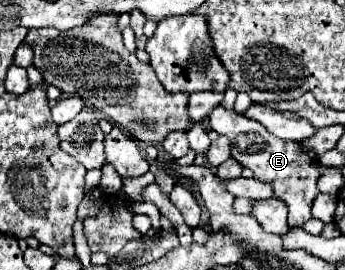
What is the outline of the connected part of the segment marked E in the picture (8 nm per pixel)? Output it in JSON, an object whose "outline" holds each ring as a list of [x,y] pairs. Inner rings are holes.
{"outline":[[[217,106],[209,116],[211,128],[217,134],[223,134],[231,140],[231,158],[237,160],[241,166],[253,170],[255,178],[261,182],[269,182],[275,186],[275,198],[281,198],[289,206],[289,224],[291,228],[303,226],[307,220],[311,220],[311,204],[317,190],[317,180],[321,172],[317,170],[317,162],[311,160],[307,154],[301,152],[301,146],[289,140],[279,140],[263,124],[257,120],[245,118],[237,114],[235,110],[225,110],[223,106]]]}

